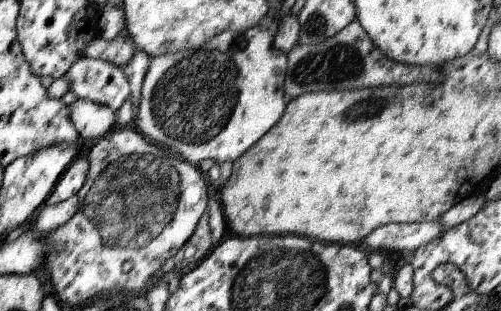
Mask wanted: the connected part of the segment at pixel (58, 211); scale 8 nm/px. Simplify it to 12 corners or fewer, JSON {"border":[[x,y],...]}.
{"border":[[79,198],[39,210],[32,226],[49,233],[68,224]]}

